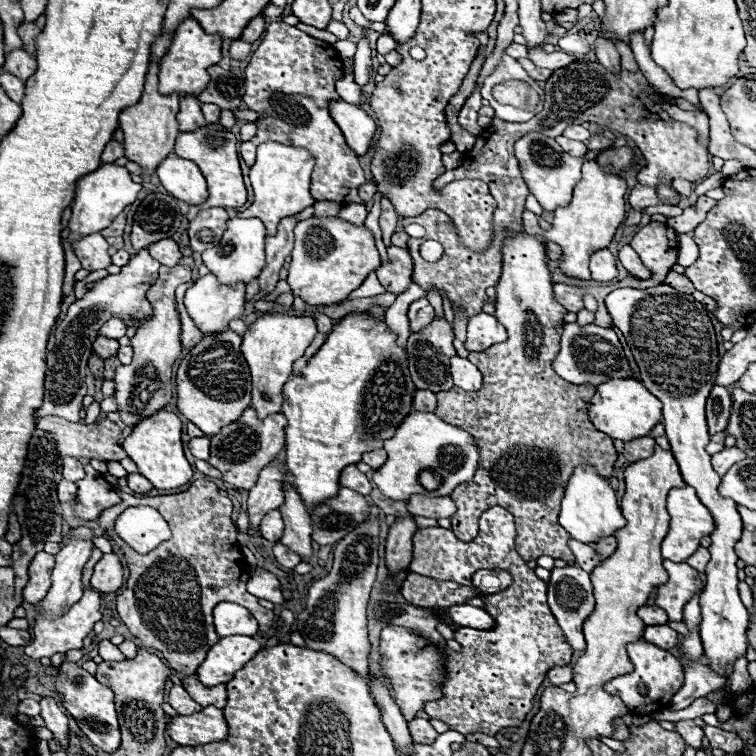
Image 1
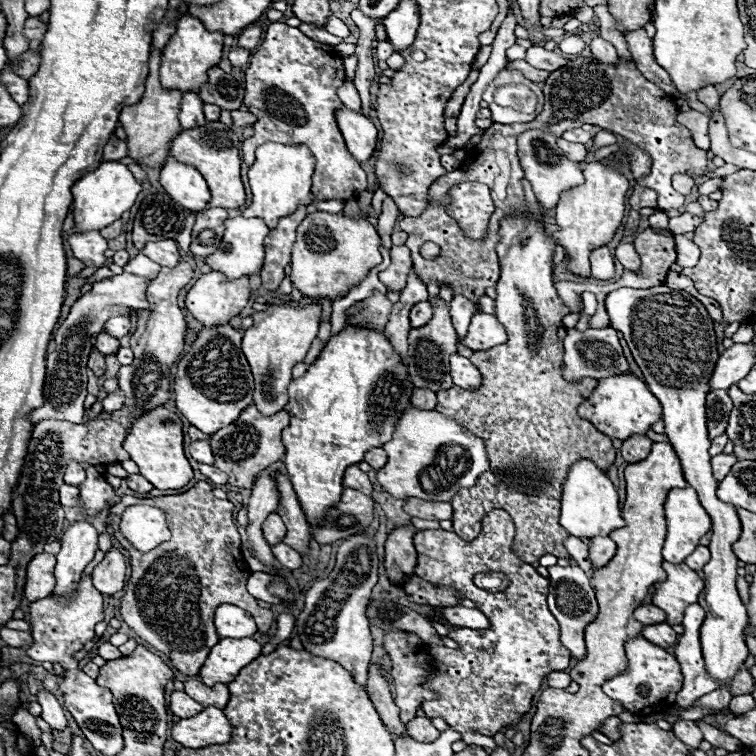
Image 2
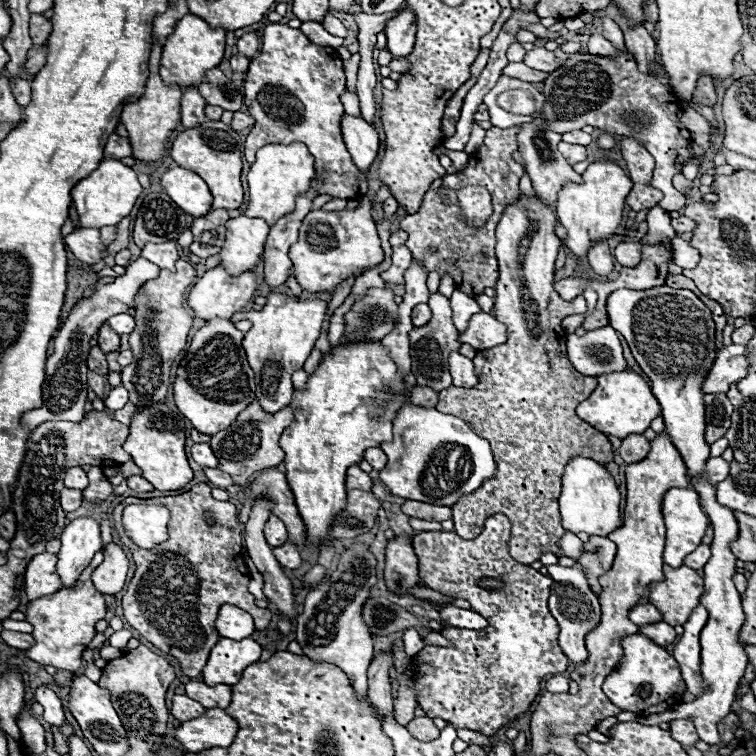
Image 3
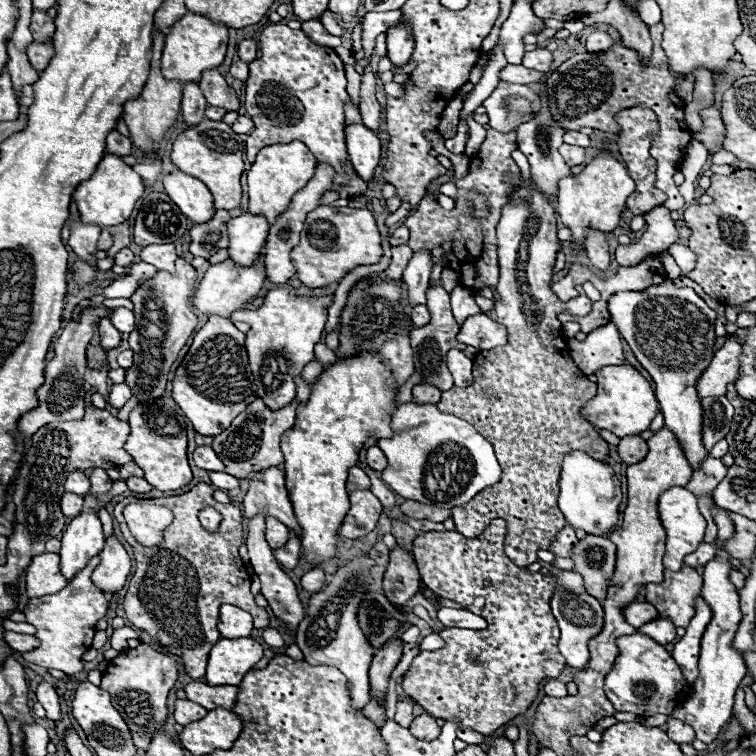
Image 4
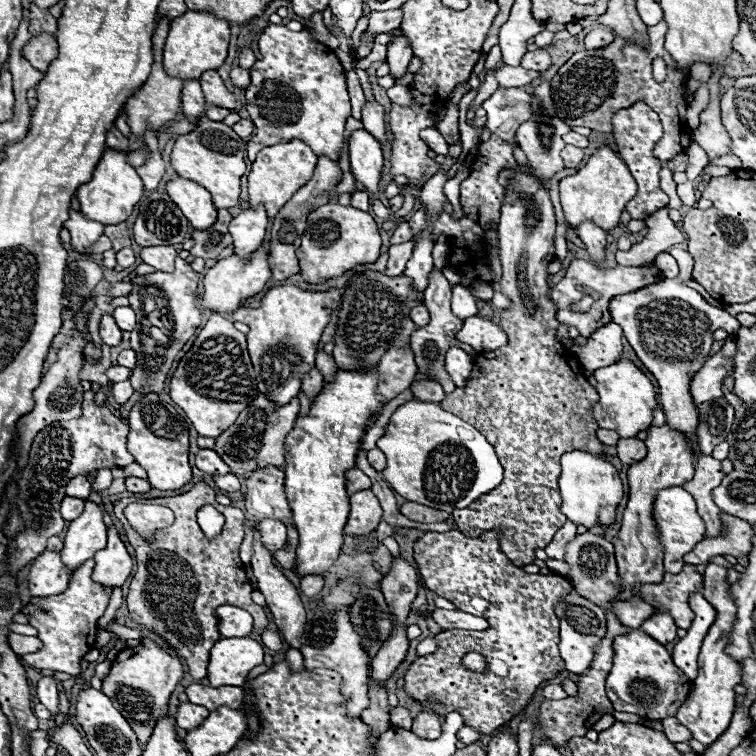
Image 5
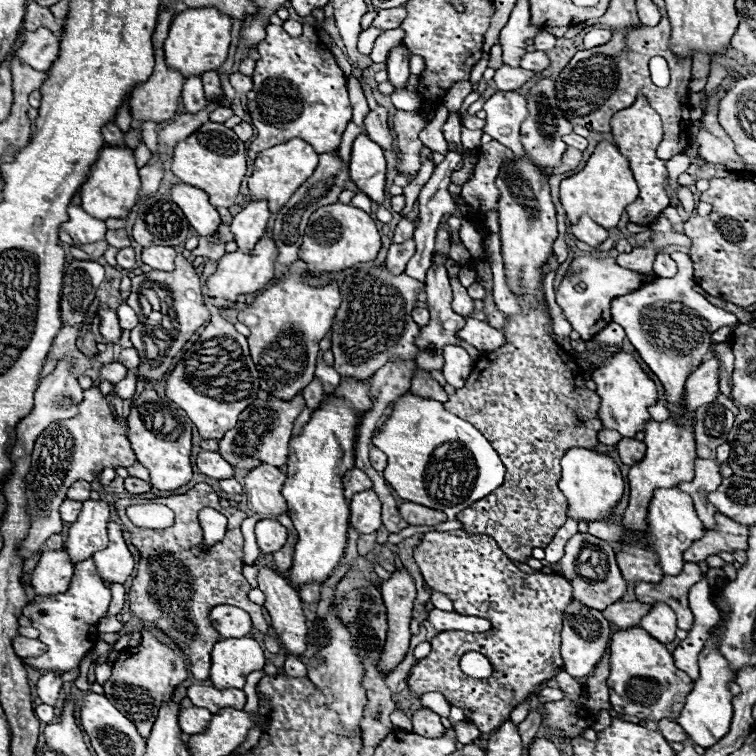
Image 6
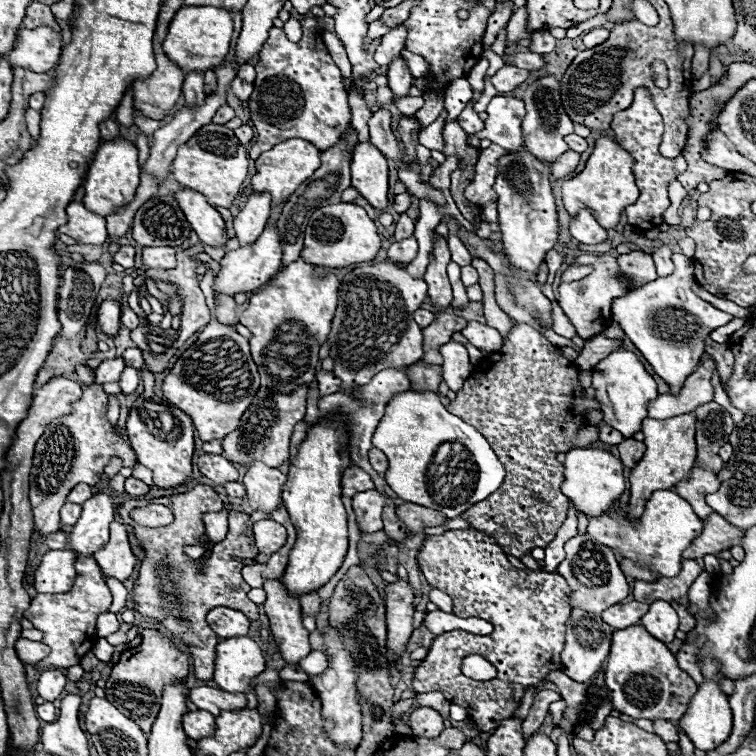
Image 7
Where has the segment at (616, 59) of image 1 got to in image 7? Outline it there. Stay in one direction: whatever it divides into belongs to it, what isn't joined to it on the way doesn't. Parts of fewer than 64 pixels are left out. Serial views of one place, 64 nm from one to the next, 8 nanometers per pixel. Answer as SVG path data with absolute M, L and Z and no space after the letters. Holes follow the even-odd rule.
M594 28L594 30L590 30L584 36L584 44L586 44L586 48L594 48L594 46L602 44L604 40L608 40L608 36L610 36L610 30L606 30L606 28Z

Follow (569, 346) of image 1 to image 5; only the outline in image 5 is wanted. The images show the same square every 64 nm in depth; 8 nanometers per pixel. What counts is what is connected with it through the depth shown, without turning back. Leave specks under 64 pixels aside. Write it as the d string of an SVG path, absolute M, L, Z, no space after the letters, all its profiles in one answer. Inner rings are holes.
M614 322L606 324L604 328L598 328L594 334L588 336L586 346L572 346L570 348L584 368L586 376L592 376L596 368L602 368L604 364L612 364L620 360L622 356L622 328Z

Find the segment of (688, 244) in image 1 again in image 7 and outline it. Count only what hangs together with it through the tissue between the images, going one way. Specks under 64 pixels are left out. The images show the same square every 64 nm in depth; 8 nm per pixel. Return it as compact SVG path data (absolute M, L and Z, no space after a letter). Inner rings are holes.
M680 254L672 255L671 258L675 266L674 274L648 282L616 298L612 302L612 318L642 352L654 372L670 386L670 392L676 392L700 364L704 354L704 340L708 334L732 322L734 316L714 308L692 292L695 277L691 259Z

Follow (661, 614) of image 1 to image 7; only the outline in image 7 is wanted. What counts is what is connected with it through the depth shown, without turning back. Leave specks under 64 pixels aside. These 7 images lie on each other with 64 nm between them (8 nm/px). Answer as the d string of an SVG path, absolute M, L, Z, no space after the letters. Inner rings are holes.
M636 600L628 604L614 604L612 608L606 608L602 612L602 620L616 630L624 630L628 626L640 624L640 618L648 612L648 608L648 604L640 604Z

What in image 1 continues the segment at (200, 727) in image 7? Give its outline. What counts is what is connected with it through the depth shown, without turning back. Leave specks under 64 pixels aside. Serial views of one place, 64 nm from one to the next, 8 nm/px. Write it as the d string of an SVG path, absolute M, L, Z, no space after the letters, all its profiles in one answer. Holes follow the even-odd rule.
M174 684L172 686L172 690L170 690L170 706L178 712L178 714L184 714L184 716L188 716L188 714L194 714L194 712L200 712L200 704L196 704L190 696L188 696L188 692L182 688L182 686L178 686L178 684Z

